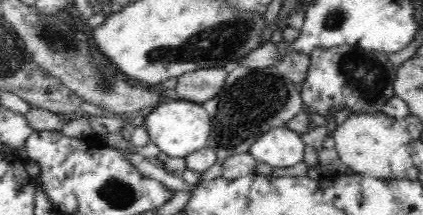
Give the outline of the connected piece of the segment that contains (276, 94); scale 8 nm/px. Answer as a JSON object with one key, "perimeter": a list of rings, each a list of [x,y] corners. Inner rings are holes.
{"perimeter":[[[239,66],[234,71],[229,72],[224,88],[220,93],[210,101],[203,102],[202,106],[209,113],[212,119],[212,129],[207,142],[207,147],[212,147],[216,153],[216,162],[200,173],[198,183],[194,185],[194,189],[201,181],[211,181],[215,177],[219,177],[220,166],[225,159],[231,155],[245,153],[250,150],[250,147],[267,131],[275,127],[283,127],[287,121],[291,121],[293,117],[303,113],[301,107],[303,105],[301,92],[297,91],[295,83],[287,78],[283,78],[276,67],[267,67],[262,69],[252,69],[249,67]]]}

